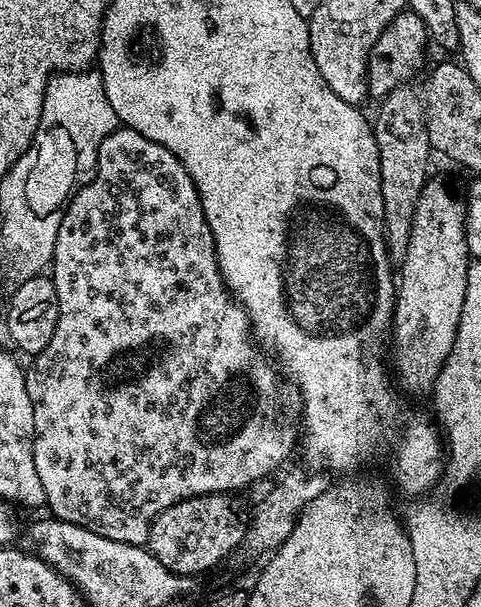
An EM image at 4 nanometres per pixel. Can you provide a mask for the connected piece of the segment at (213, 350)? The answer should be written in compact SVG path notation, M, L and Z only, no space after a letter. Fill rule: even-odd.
M119 126L117 131L104 137L98 150L94 178L74 192L60 221L52 260L52 278L58 302L56 329L52 333L52 341L48 341L40 354L33 356L31 363L34 364L26 371L26 388L28 401L32 401L36 473L40 473L40 485L44 485L46 494L45 506L50 507L49 514L53 518L92 529L92 533L100 533L100 537L140 547L149 540L150 525L164 509L197 495L241 492L252 481L273 476L273 471L289 457L294 447L296 419L295 416L293 419L290 415L278 415L282 407L282 395L278 392L279 372L275 364L271 360L270 364L260 352L242 351L246 347L246 338L249 340L252 335L250 320L246 317L246 310L235 303L233 295L226 290L226 282L222 280L214 252L212 229L204 217L196 185L184 165L168 148L156 145L156 141L148 141L148 137L136 133L131 127ZM153 339L166 343L166 352L157 356L157 360L162 362L162 367L158 367L158 371L162 371L162 383L158 383L162 391L134 391L128 381L106 391L105 385L98 380L98 374L117 355L125 351L138 351Z

